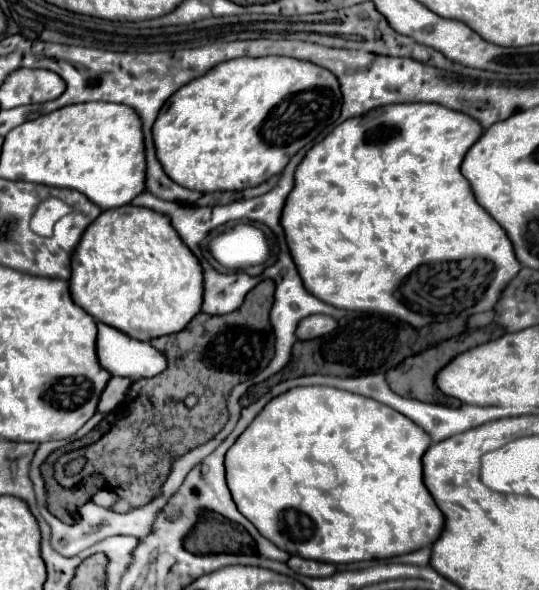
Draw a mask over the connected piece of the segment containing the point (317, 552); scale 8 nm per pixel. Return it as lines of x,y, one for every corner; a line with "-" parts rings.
300,386
272,398
264,406
264,410
250,422
250,426
240,434
240,438
230,446
226,454
226,482
240,514
244,514
244,518
248,518
264,538
274,542
280,550
288,552
290,556
296,554
302,558
312,558
312,560
330,562
330,564
382,560
382,558
400,556
400,554
430,546
442,532
444,516
422,482
422,454
428,450
430,444
432,444
432,438
420,426
416,426
410,418
392,410
390,406
384,406
372,398
364,398
360,394
352,394
340,388

